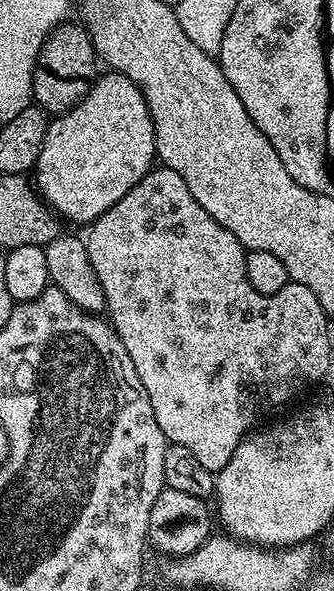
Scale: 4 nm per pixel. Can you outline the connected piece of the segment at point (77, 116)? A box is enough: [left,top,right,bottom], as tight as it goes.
[32,71,155,227]

